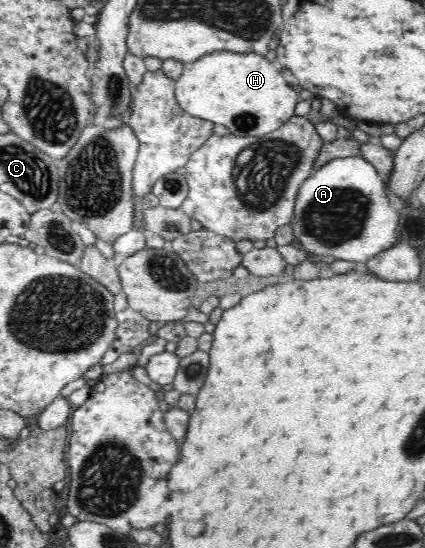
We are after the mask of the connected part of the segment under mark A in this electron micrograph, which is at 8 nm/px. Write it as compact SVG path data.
M360 153L355 156L336 156L308 176L296 194L293 216L291 226L296 245L304 251L319 255L320 258L332 256L354 263L368 261L393 247L397 240L396 229L400 220L400 213L391 207L383 189L382 176L376 166Z

